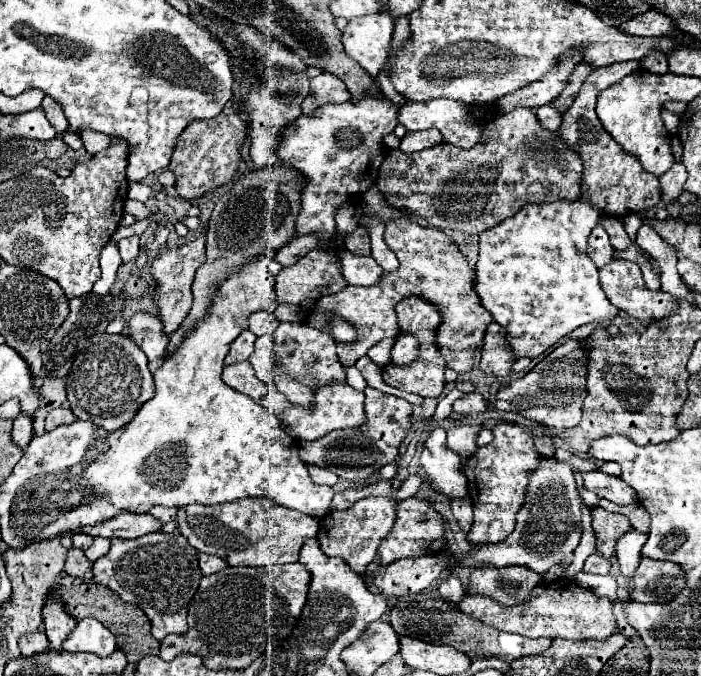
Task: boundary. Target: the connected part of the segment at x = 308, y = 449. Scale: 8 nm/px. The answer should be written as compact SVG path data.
M366 386L364 395L364 409L368 424L362 428L334 430L318 440L302 442L300 444L300 460L302 462L328 468L334 474L348 478L348 480L368 480L382 466L394 462L396 454L399 453L400 442L406 438L406 432L410 428L412 405L405 399L384 394L370 386Z

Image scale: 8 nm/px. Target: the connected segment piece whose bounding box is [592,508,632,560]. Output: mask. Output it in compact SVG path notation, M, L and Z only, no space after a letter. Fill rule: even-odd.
M592 508L592 526L596 532L598 552L608 560L616 556L616 542L622 538L624 532L632 528L626 516L604 512L600 508Z

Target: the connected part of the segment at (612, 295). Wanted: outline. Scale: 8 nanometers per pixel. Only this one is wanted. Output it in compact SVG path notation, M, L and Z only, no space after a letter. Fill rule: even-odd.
M614 258L610 264L606 264L602 270L600 270L600 284L602 284L602 290L606 292L606 296L610 298L610 302L624 310L630 318L636 318L640 322L648 322L648 320L662 320L662 318L668 318L672 316L678 308L680 308L680 302L664 292L664 290L648 290L644 280L642 280L642 272L638 268L638 264L634 262L628 262L628 260L620 260L620 258Z

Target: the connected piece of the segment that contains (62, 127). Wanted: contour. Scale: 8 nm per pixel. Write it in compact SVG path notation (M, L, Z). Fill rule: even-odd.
M44 96L44 100L42 100L42 110L46 112L46 118L50 120L50 124L54 126L54 130L56 130L58 134L62 134L62 132L68 130L66 118L62 116L62 106L60 106L54 98Z

